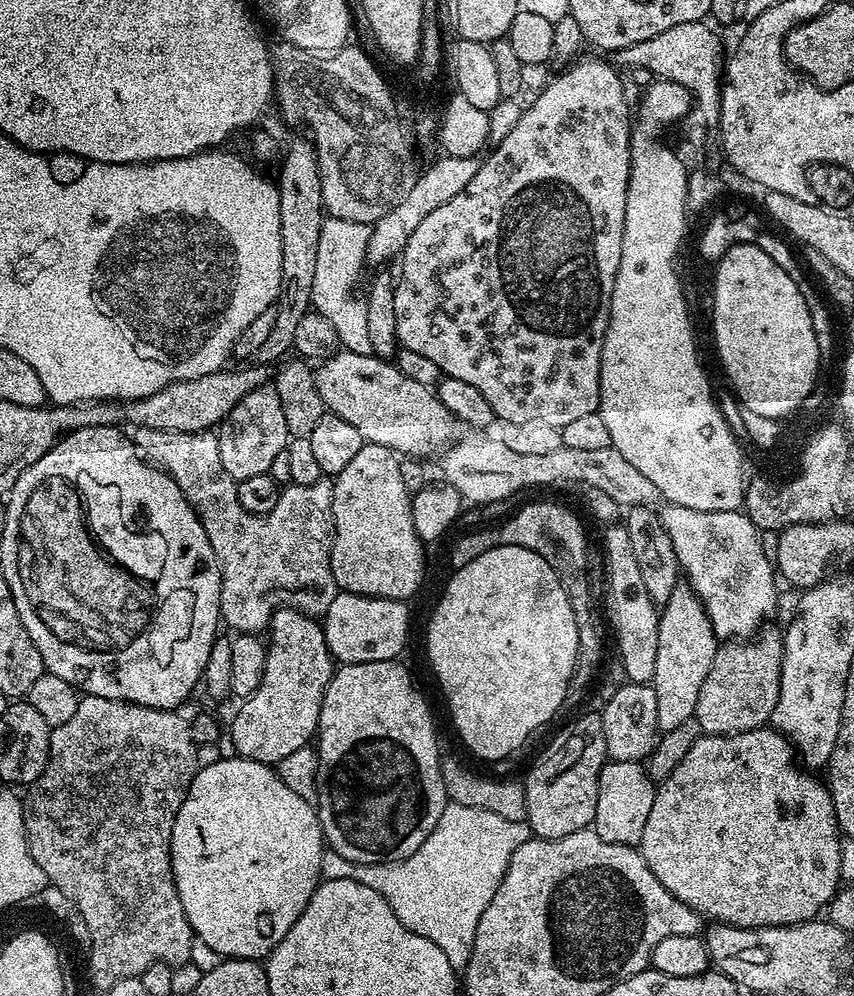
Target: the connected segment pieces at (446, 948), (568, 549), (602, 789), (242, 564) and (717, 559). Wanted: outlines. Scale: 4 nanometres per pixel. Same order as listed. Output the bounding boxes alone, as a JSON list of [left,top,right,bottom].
[[320,802,530,970],[452,499,604,712],[594,759,657,848],[130,427,337,634],[443,434,778,642]]

